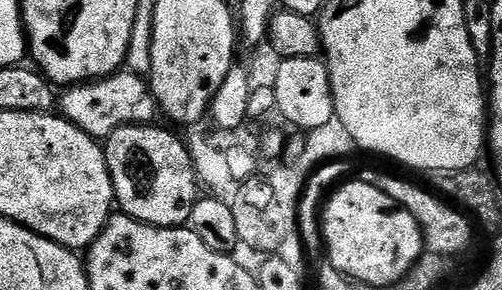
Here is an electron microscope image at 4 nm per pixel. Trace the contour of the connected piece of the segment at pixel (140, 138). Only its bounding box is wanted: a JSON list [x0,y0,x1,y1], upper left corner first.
[103,125,200,227]

